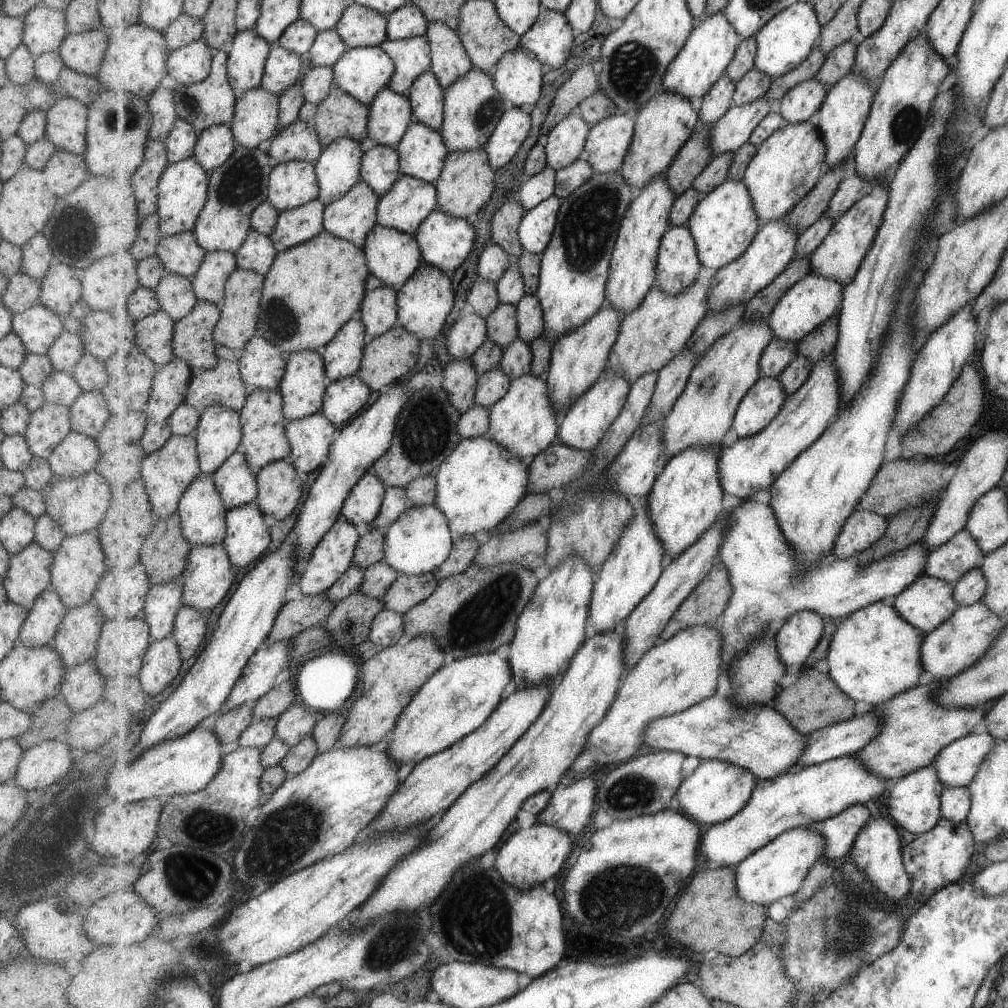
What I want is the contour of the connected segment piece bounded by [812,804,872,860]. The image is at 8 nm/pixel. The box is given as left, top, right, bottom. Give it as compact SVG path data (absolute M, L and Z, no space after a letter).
M856 804L846 808L840 815L813 824L812 829L817 829L826 836L828 844L825 858L841 860L851 856L860 832L868 826L871 819L869 808Z

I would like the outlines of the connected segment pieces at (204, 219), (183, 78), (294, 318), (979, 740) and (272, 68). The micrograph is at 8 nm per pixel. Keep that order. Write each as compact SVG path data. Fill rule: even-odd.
M238 145L234 155L210 175L208 202L200 212L193 231L201 246L209 251L235 251L245 244L252 231L253 211L268 200L270 174L279 162L273 162L265 146L248 149Z
M201 39L170 53L168 58L168 74L176 80L177 86L192 87L203 82L212 71L212 60L215 52Z
M327 230L288 251L281 251L266 274L258 335L281 347L286 358L296 352L316 351L319 347L324 347L335 338L345 324L358 316L366 295L367 280L371 274L364 249L341 237L335 237Z
M989 732L957 739L940 752L932 765L947 787L968 787L996 747L996 739Z
M275 44L264 68L262 86L281 96L304 76L307 69L306 57Z

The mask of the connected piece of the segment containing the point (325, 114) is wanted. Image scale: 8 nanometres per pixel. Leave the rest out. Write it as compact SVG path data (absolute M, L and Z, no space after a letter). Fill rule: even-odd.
M335 85L331 89L329 96L318 104L315 127L320 136L320 141L325 147L334 140L343 137L354 138L356 141L362 142L362 140L368 137L369 115L370 107L368 105Z

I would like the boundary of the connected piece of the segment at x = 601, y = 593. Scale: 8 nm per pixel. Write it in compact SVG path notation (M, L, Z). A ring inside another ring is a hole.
M647 506L636 510L616 550L597 574L592 592L590 619L597 633L613 632L627 620L643 599L656 587L667 564L664 545L656 535L656 525Z

